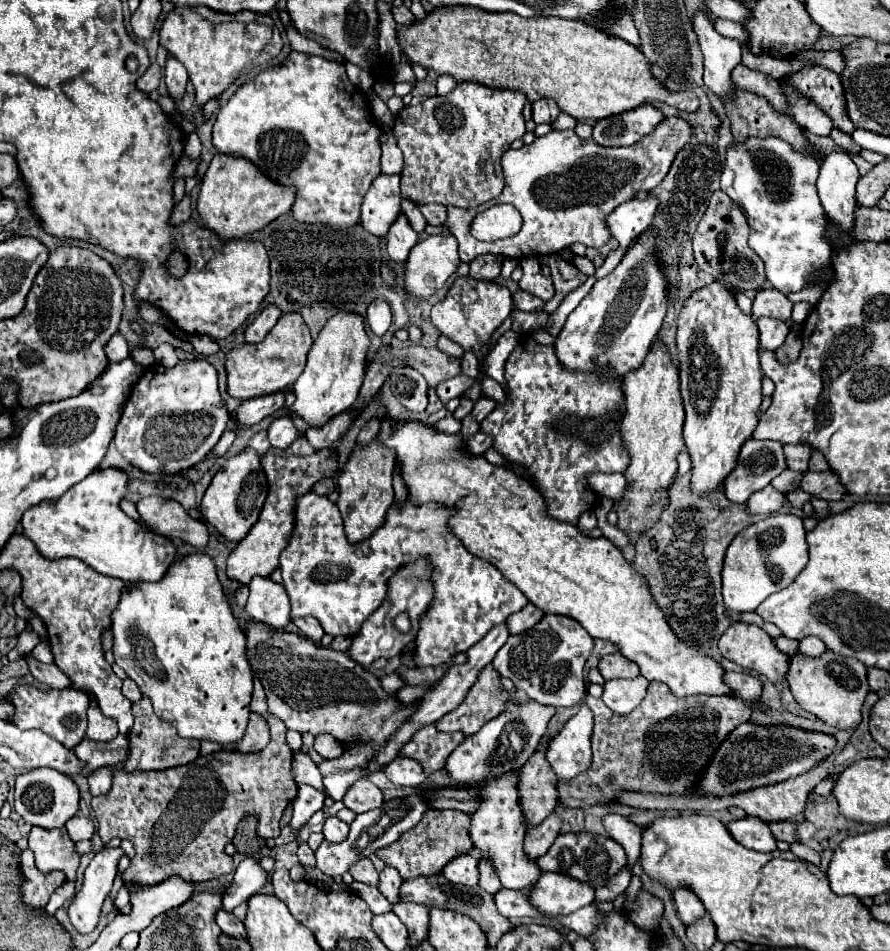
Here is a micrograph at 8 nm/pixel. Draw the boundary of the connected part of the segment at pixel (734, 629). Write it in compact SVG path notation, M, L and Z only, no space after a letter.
M735 622L719 638L719 650L735 664L765 674L771 682L785 680L789 656L777 650L775 642L753 624Z

